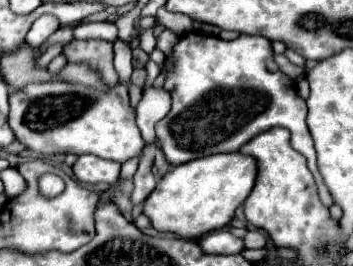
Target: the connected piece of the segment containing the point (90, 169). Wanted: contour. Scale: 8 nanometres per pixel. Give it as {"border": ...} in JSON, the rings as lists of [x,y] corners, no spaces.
{"border":[[[84,154],[74,164],[74,174],[84,184],[116,184],[120,180],[120,164],[92,154]]]}

